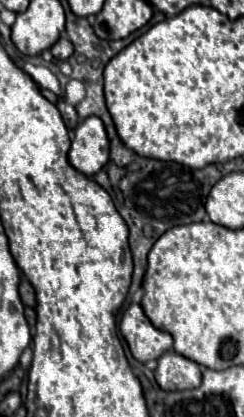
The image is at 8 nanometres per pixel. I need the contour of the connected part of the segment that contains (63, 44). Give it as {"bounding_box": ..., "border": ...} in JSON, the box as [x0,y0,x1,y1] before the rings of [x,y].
{"bounding_box":[51,35,73,61],"border":[[[63,35],[63,37],[51,47],[51,53],[53,53],[53,57],[55,57],[57,61],[67,61],[67,59],[73,55],[73,45],[71,45],[71,41]]]}

